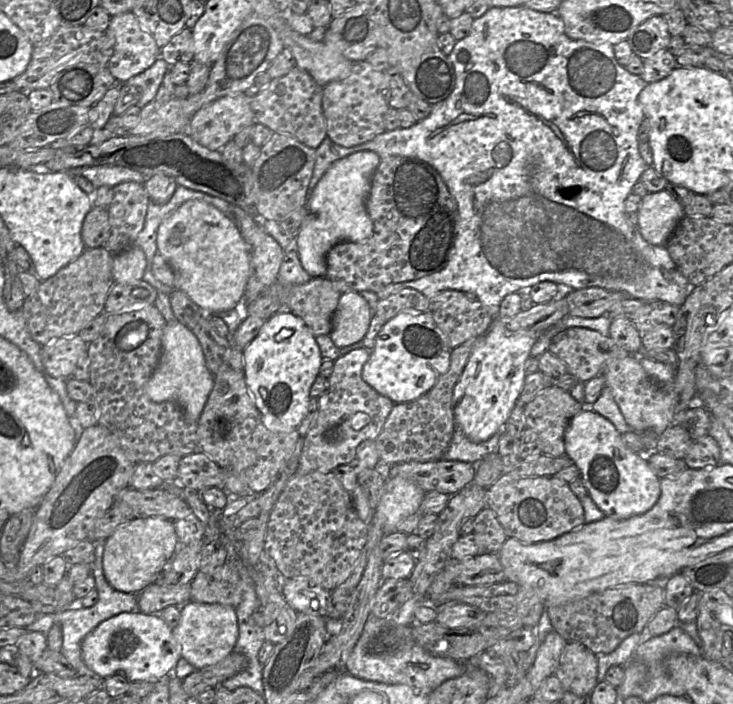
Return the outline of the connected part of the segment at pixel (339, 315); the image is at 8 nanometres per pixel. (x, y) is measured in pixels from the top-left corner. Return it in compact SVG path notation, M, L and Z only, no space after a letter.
M344 292L333 314L329 336L339 348L352 345L363 340L371 318L372 309L359 292Z

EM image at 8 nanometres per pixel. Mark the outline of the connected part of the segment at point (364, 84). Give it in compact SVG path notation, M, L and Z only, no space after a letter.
M366 61L355 62L347 78L332 81L322 88L326 134L339 146L357 146L385 132L383 118L389 107L387 78Z

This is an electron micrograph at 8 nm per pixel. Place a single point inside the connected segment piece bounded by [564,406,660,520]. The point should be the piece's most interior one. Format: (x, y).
(620, 482)

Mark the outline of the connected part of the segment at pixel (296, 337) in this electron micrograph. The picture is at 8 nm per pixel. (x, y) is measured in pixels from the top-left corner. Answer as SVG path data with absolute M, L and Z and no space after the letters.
M281 309L265 320L258 335L243 349L244 379L259 410L262 422L275 433L296 430L301 423L310 401L310 388L319 375L323 357L316 336L305 322L289 309Z

